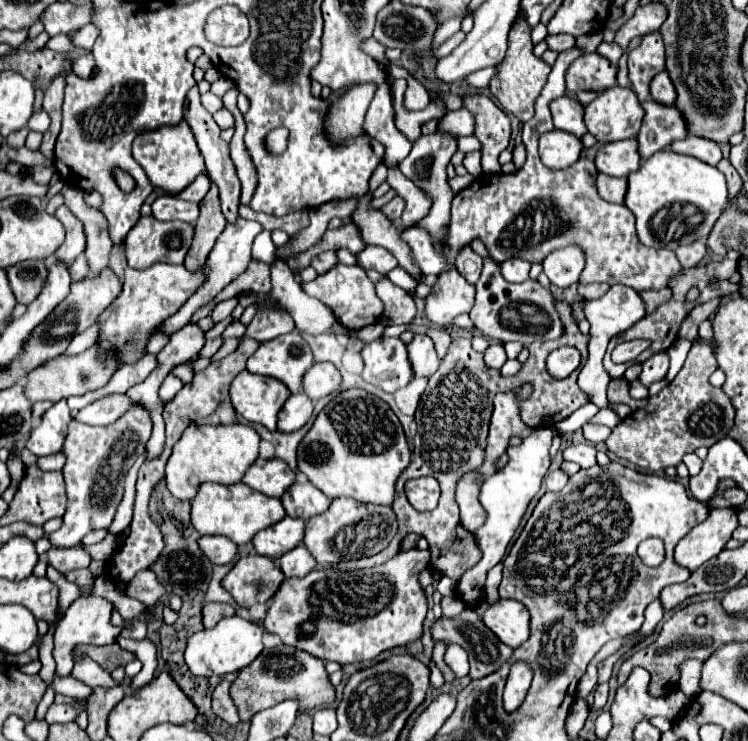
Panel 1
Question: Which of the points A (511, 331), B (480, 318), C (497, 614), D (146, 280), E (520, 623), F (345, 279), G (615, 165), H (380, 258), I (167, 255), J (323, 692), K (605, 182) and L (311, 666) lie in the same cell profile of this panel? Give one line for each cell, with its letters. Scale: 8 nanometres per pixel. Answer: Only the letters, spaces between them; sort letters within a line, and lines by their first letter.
A B
C E
D
F
G
H
I
J L
K

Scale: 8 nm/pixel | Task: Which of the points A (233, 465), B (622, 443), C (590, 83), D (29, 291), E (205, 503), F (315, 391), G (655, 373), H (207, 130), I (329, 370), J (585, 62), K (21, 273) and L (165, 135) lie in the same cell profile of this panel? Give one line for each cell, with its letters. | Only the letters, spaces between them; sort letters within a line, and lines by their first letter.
A
B
C J
D K
E
F I
G
H
L

